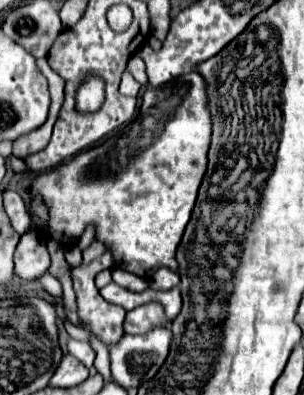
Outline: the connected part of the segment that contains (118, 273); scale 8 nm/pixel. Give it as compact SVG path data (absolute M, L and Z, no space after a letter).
M114 268L112 270L112 280L118 286L122 286L126 290L132 290L132 292L142 292L142 290L148 288L148 284L146 284L144 278L136 276L136 274L130 274L128 270L122 270L122 268Z

